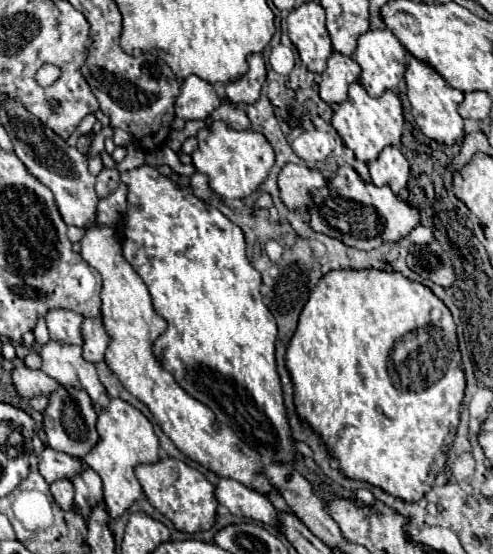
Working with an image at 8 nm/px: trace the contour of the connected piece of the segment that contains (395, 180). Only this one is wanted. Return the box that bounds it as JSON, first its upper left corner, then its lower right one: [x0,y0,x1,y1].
[368,147,408,193]

